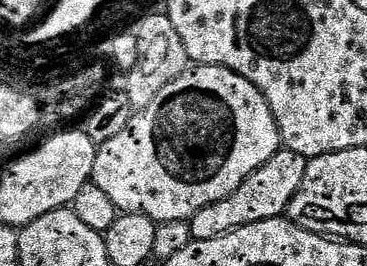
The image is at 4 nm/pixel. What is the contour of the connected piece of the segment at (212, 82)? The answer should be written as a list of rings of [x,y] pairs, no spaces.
[[[196,65],[186,70],[183,76],[177,77],[175,81],[161,89],[159,95],[155,96],[155,100],[151,104],[132,113],[131,120],[121,134],[117,134],[111,140],[98,145],[91,182],[109,196],[109,199],[120,213],[145,215],[156,224],[189,222],[204,207],[222,201],[235,193],[249,176],[262,168],[280,149],[282,149],[281,130],[278,128],[270,105],[267,104],[266,97],[259,92],[259,88],[256,88],[255,84],[251,84],[246,77],[239,76],[238,73],[231,72],[230,69],[225,69],[222,66]]]

